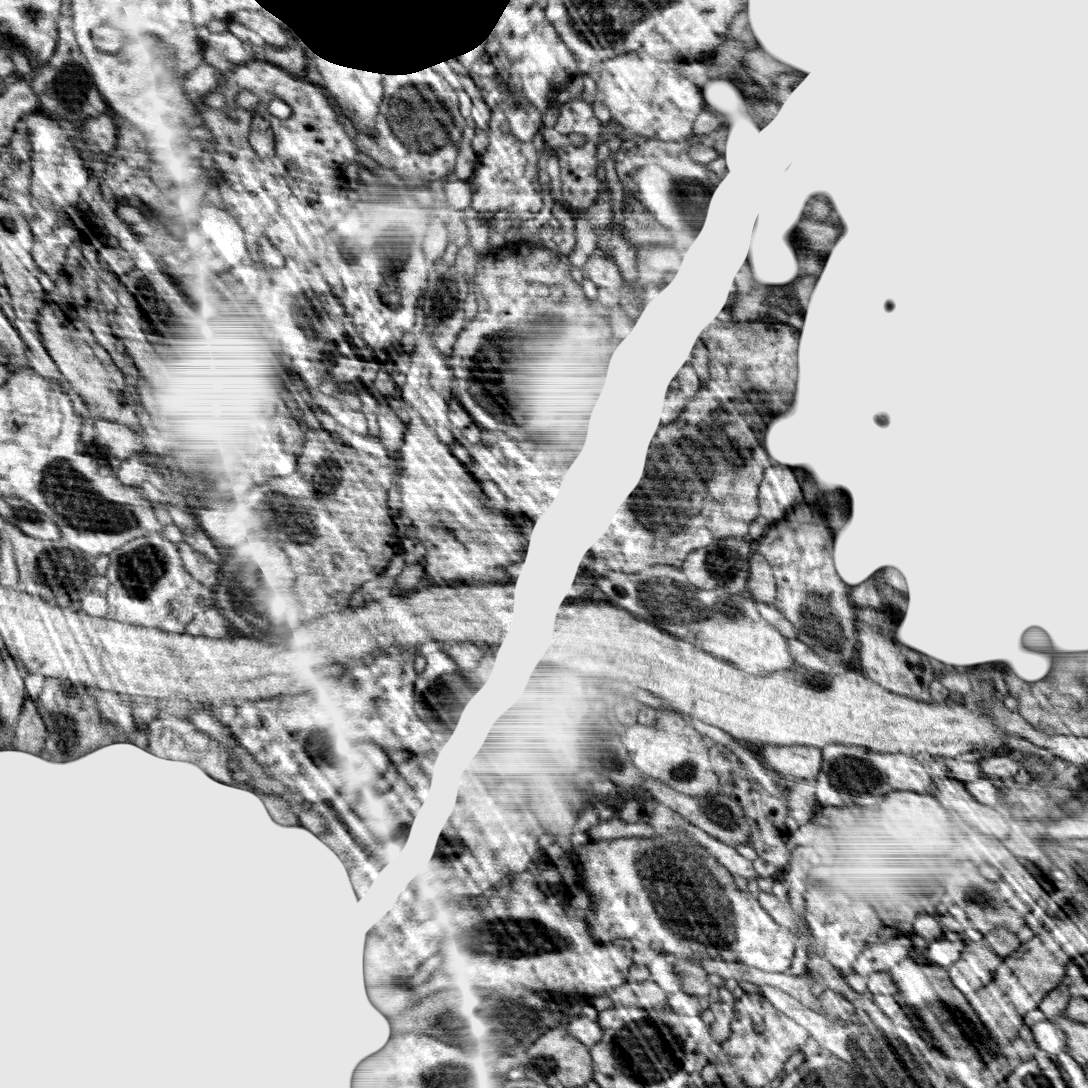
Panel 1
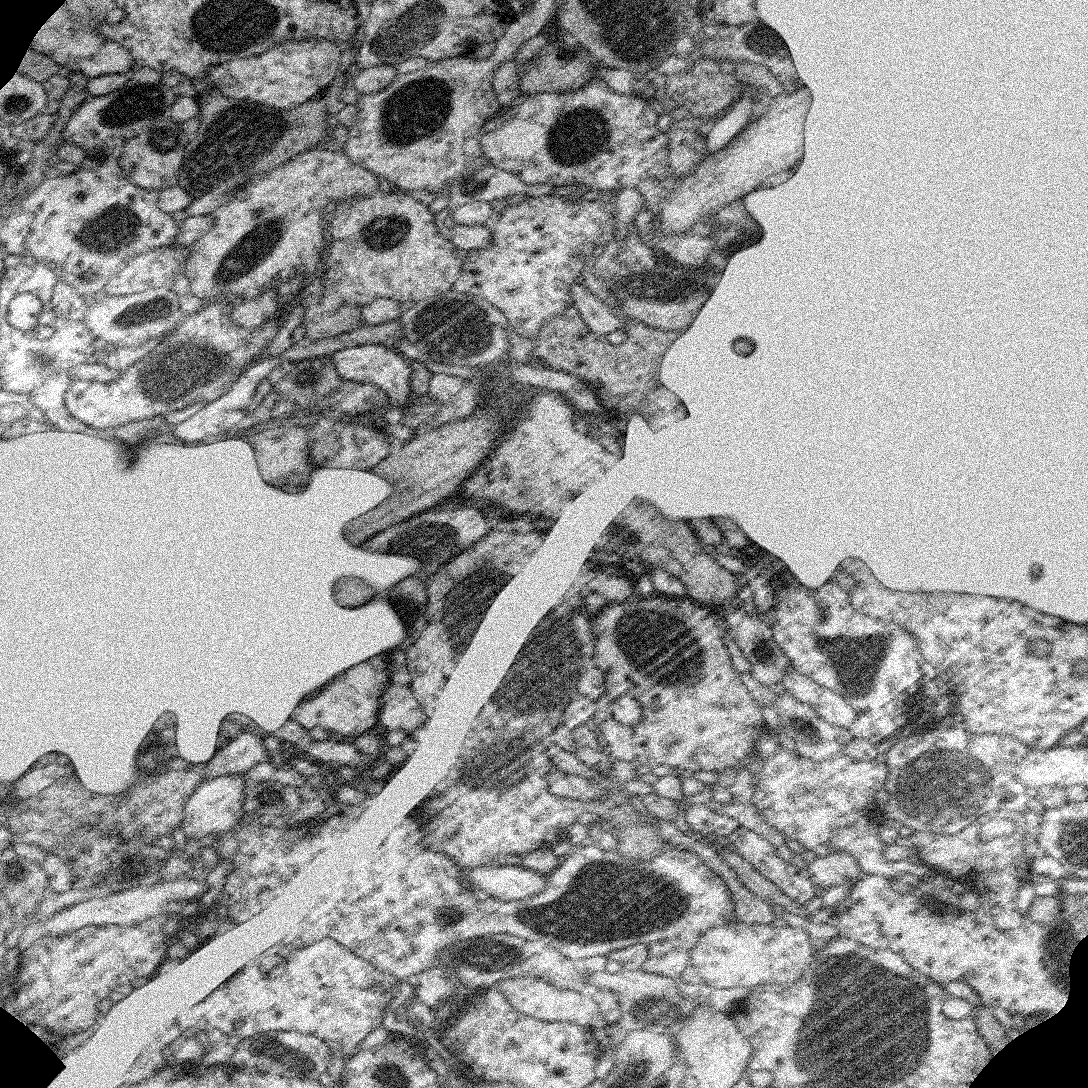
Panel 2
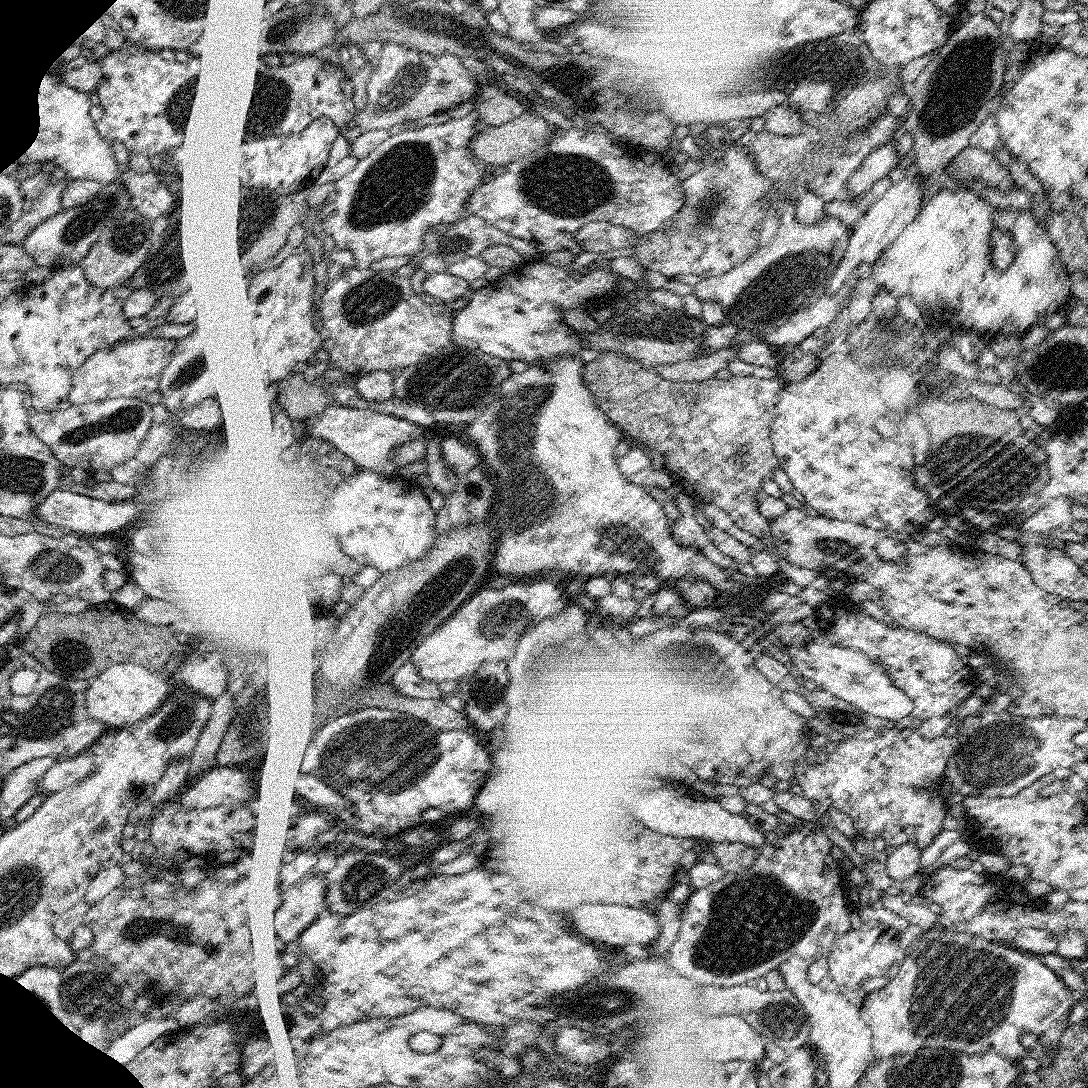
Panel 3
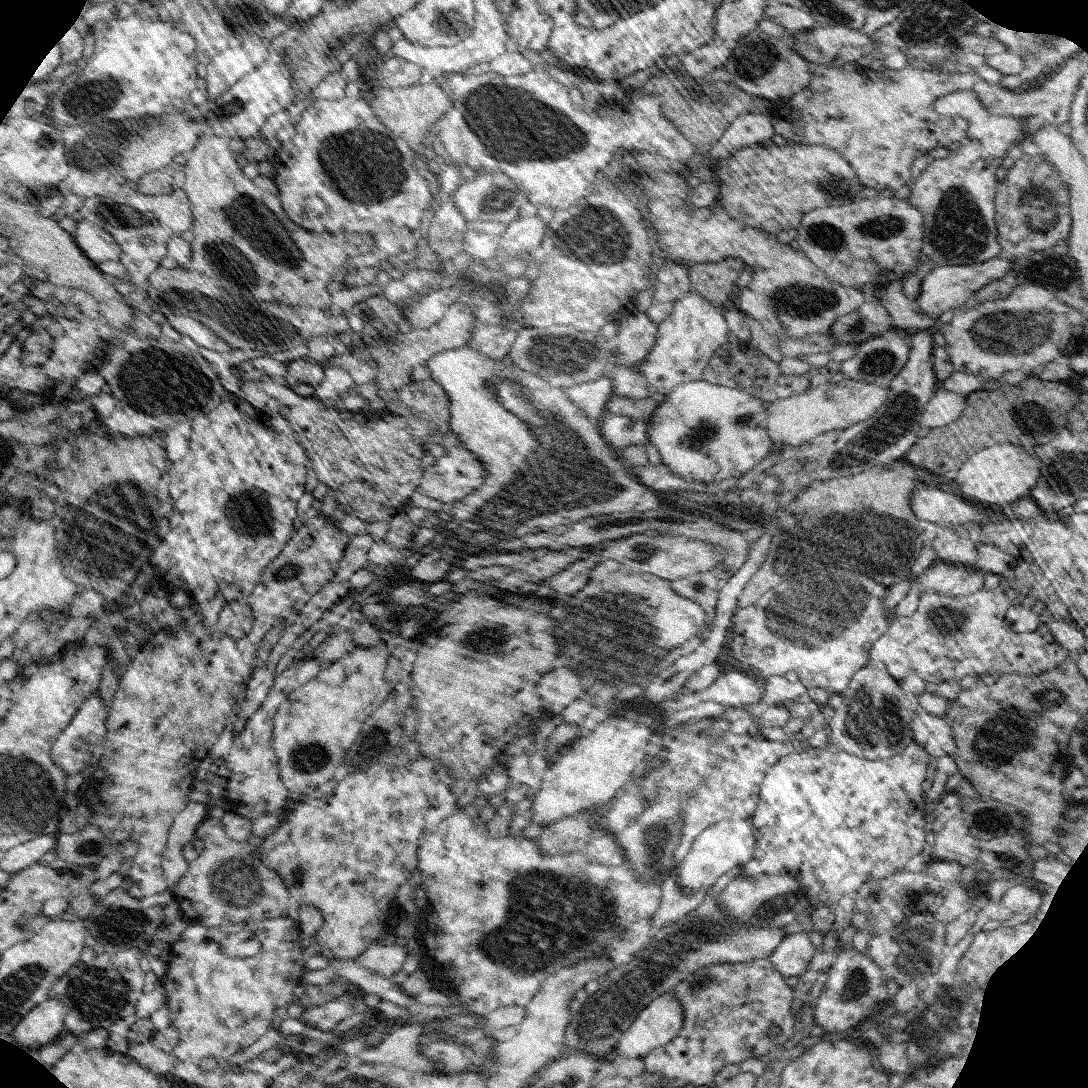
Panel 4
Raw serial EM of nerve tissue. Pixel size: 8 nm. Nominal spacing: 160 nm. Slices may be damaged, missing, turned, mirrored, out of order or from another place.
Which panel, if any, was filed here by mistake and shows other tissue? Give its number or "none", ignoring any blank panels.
none

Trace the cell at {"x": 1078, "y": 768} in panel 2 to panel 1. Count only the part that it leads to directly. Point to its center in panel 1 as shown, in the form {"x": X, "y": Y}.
{"x": 357, "y": 82}

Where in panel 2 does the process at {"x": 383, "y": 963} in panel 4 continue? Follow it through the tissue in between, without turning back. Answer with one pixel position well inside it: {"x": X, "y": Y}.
{"x": 834, "y": 870}

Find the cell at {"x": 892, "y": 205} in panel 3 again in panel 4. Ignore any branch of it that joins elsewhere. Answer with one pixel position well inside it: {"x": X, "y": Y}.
{"x": 197, "y": 333}

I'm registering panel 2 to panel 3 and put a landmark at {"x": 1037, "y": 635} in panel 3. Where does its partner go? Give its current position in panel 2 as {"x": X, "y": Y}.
{"x": 995, "y": 647}

